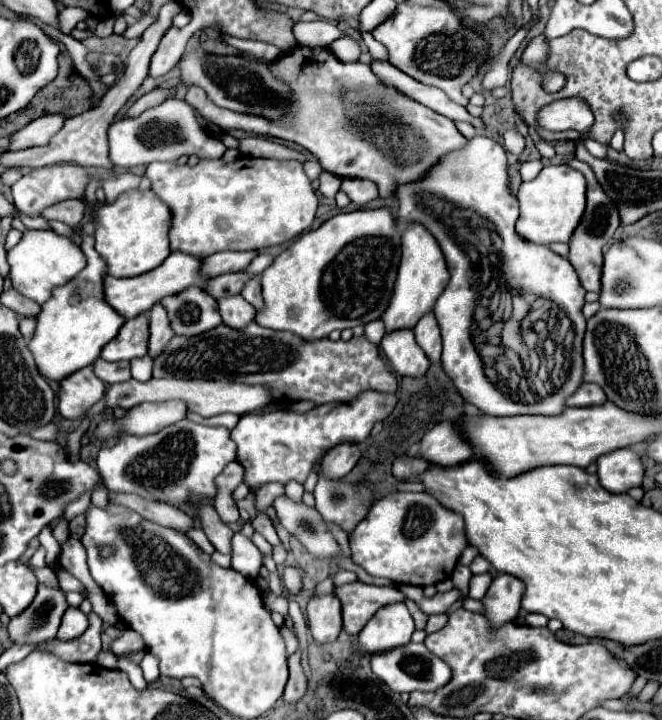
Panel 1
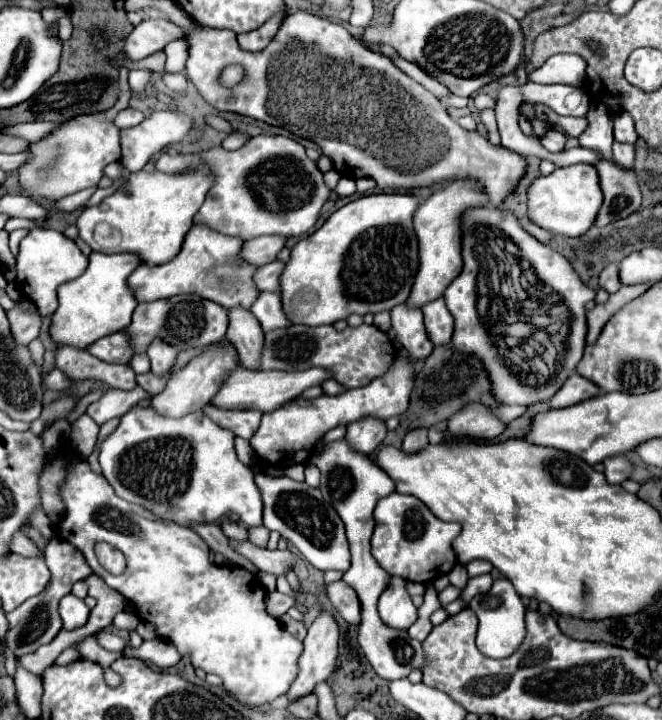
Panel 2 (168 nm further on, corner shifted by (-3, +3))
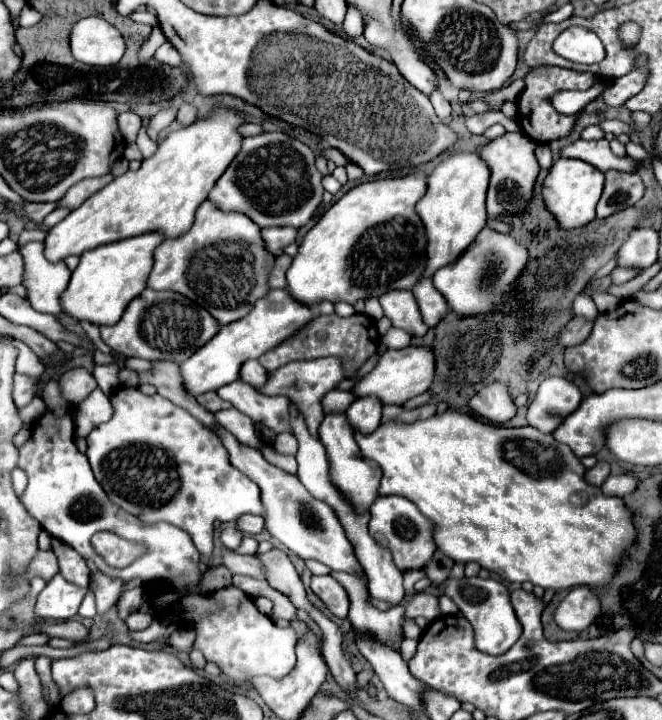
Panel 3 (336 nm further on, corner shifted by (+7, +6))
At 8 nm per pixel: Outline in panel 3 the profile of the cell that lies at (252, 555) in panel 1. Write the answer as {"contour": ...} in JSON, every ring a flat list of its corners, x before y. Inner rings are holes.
{"contour":[[245,514,241,516,241,520,237,520,237,528,247,534,259,534,263,530,263,524,265,522,261,516,251,516,251,514]]}

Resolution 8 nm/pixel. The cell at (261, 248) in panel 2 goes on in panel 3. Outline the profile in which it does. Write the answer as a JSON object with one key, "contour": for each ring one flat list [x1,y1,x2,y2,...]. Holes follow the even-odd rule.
{"contour":[[263,228,261,238,265,244,265,250,273,256,281,256,283,248,291,242,295,242,297,230,295,228]]}

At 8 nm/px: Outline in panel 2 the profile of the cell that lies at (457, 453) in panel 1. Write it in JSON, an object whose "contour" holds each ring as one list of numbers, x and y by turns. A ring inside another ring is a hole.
{"contour":[[469,403,449,419,451,435,467,435,479,439,493,439,505,431,505,423,483,403]]}

